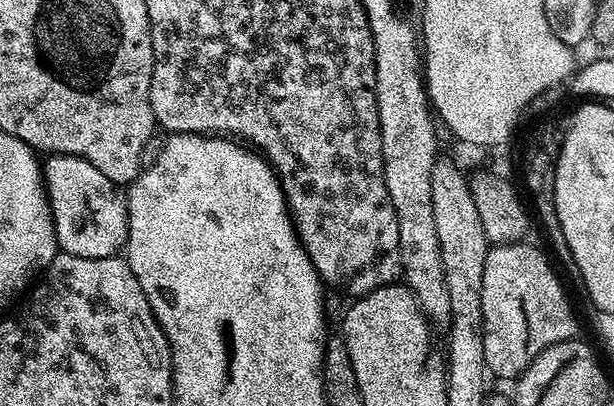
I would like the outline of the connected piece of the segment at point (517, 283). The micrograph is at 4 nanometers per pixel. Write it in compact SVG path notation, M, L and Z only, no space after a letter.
M530 242L496 244L487 251L480 302L484 306L486 366L502 380L513 381L548 346L579 335L570 300L549 258Z

